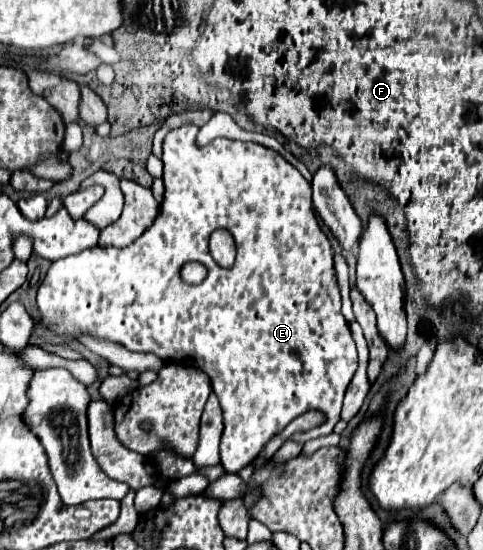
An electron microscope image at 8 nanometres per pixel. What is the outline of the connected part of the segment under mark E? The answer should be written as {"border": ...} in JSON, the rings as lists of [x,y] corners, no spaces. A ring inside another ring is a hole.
{"border":[[[181,125],[177,129],[171,129],[165,135],[163,141],[163,183],[165,183],[165,201],[161,203],[161,211],[155,219],[155,223],[131,245],[127,247],[93,247],[85,249],[77,255],[63,257],[59,261],[53,261],[45,279],[39,285],[37,291],[37,305],[43,317],[43,325],[57,331],[63,337],[77,337],[77,335],[95,335],[101,339],[109,339],[115,343],[121,343],[129,351],[137,353],[153,353],[161,357],[165,363],[185,363],[185,365],[195,365],[197,369],[205,371],[211,381],[215,383],[215,395],[219,397],[219,404],[223,412],[223,437],[221,437],[221,465],[227,473],[237,473],[241,471],[247,463],[251,463],[259,451],[265,447],[265,443],[277,435],[285,425],[289,425],[295,417],[307,413],[307,411],[321,411],[325,415],[325,423],[303,433],[295,433],[293,441],[305,443],[309,439],[329,435],[335,427],[335,423],[341,419],[341,403],[345,389],[357,369],[357,349],[355,341],[349,331],[349,323],[341,315],[341,295],[339,295],[339,285],[337,285],[337,273],[333,267],[333,249],[327,239],[327,235],[321,231],[317,217],[313,215],[313,205],[311,205],[311,185],[303,179],[303,175],[287,163],[279,153],[259,145],[259,143],[243,143],[243,141],[231,141],[231,139],[213,139],[205,147],[195,145],[195,135],[197,135],[197,125]],[[215,229],[227,229],[232,234],[237,247],[237,259],[235,259],[231,269],[219,267],[207,249],[209,235]],[[197,261],[207,267],[207,277],[199,285],[187,285],[179,277],[179,269],[183,263]]]}

